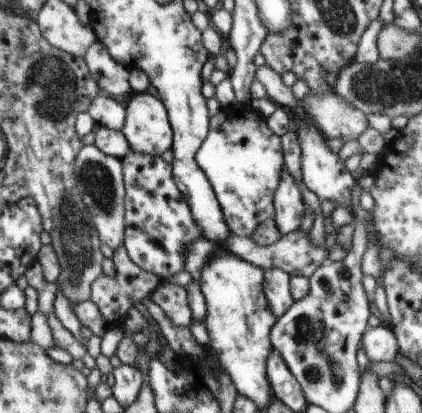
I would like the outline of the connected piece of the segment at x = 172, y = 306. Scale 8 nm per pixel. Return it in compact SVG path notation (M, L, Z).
M161 281L149 297L163 309L165 315L177 327L189 326L192 322L192 311L186 288Z

